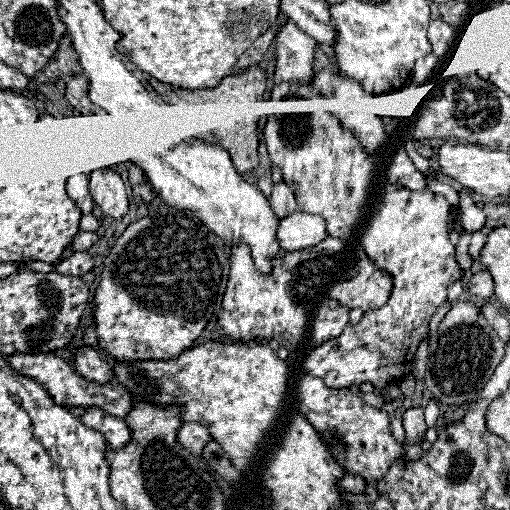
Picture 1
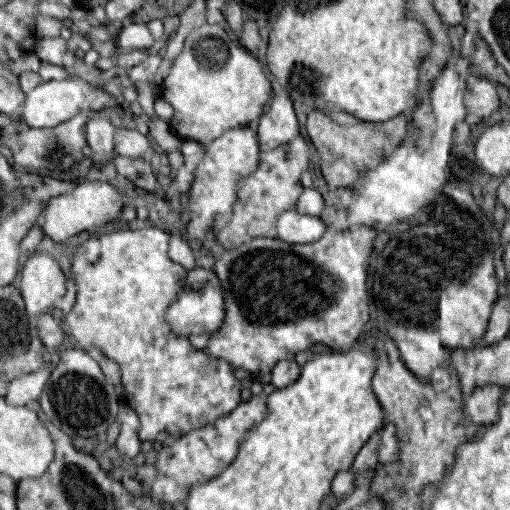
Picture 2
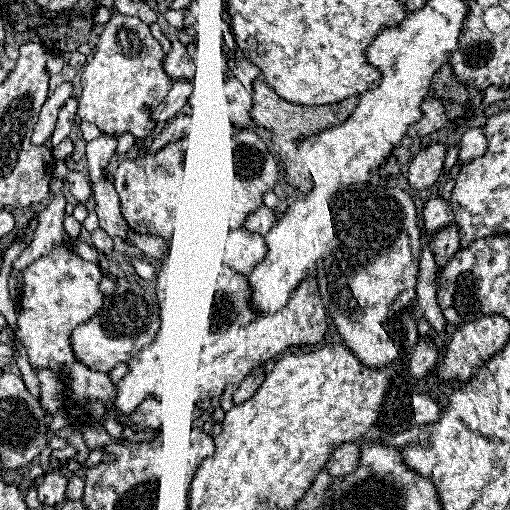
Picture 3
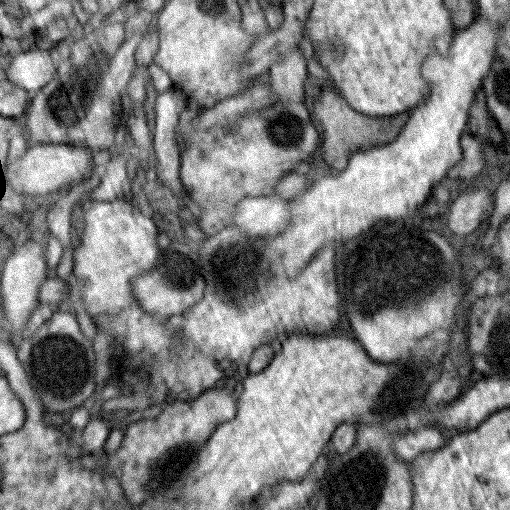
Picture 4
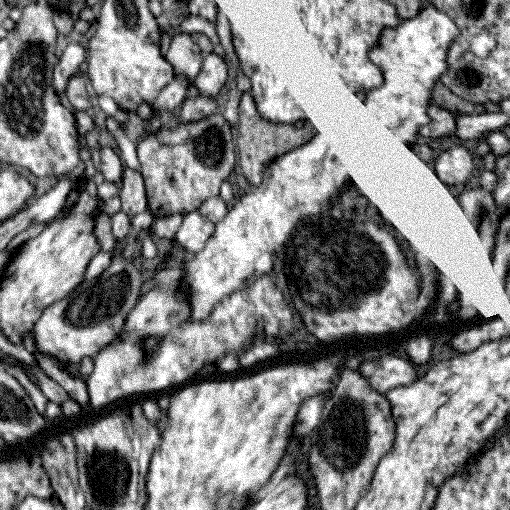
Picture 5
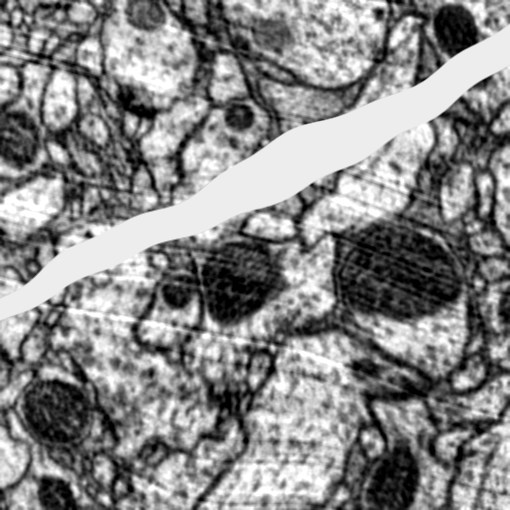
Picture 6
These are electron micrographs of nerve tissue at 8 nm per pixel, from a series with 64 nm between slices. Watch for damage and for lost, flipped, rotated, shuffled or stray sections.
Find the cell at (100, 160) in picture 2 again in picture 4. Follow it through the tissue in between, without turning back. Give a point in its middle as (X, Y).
(120, 76)

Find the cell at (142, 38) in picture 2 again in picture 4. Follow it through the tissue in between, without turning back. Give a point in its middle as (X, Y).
(154, 3)

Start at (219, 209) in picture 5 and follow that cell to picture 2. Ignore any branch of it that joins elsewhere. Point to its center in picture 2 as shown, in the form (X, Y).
(312, 203)

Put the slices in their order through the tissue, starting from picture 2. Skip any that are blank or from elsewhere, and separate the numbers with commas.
2, 6, 1, 4, 3, 5

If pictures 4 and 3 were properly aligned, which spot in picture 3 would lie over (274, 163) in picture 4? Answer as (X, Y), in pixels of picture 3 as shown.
(247, 197)

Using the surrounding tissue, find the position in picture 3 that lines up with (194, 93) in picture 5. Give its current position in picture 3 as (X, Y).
(187, 107)

